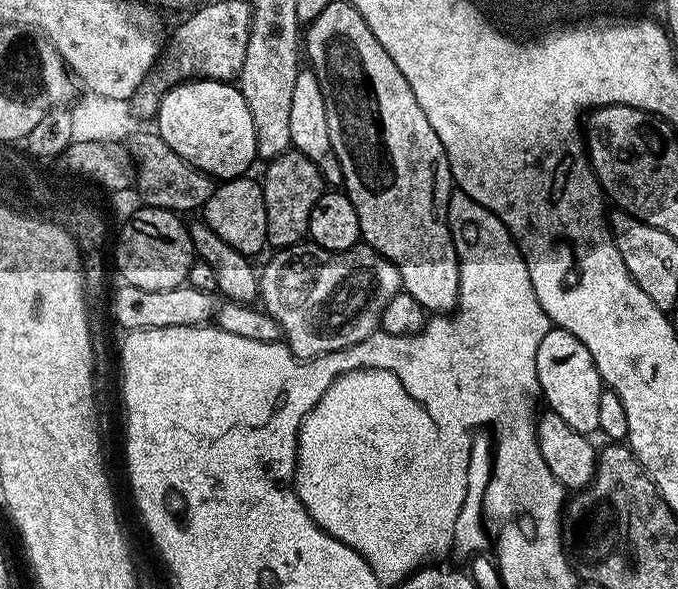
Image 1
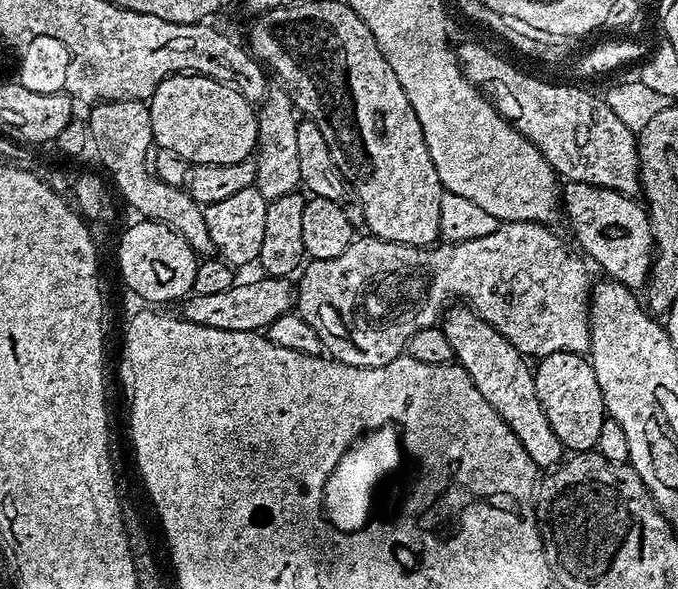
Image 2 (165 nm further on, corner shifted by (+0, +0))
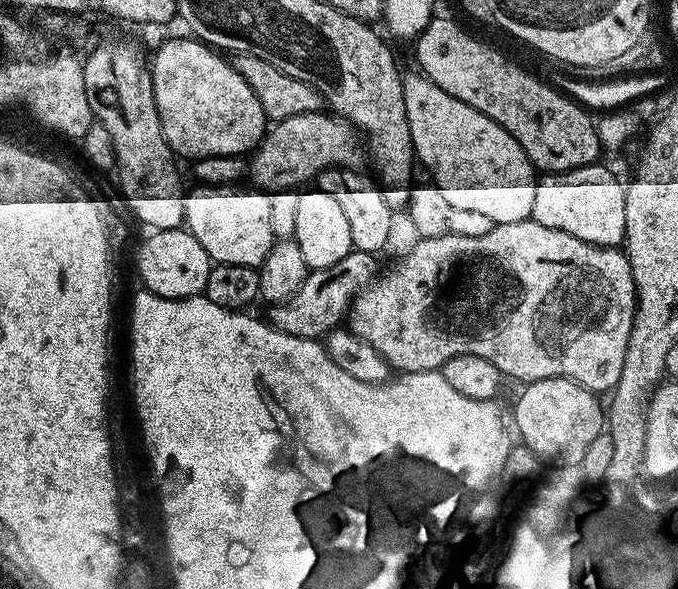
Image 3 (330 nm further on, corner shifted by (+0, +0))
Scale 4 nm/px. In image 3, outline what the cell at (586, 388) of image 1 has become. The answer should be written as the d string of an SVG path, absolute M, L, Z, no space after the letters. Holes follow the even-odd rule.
M542 378L525 383L516 400L516 428L520 431L523 447L530 449L541 460L552 466L580 466L590 450L594 438L598 438L606 428L606 412L599 404L597 393L584 388L568 378Z

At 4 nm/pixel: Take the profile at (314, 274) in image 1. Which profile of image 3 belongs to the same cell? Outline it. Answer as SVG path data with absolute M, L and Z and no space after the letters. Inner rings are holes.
M531 218L522 222L506 222L491 228L481 236L426 236L415 241L412 252L396 260L388 269L381 271L362 291L352 299L352 307L346 317L346 328L362 342L369 343L382 356L389 369L397 373L435 372L450 358L458 354L474 354L494 362L501 377L519 382L531 382L542 378L568 378L597 394L611 393L622 374L626 362L626 346L630 342L630 330L636 313L636 287L627 255L620 248L599 248L574 238L574 234L562 230L550 230Z

